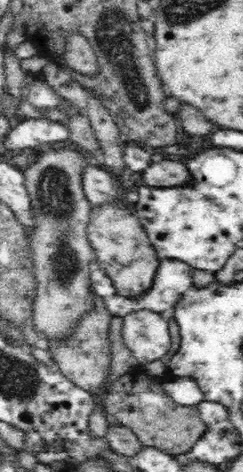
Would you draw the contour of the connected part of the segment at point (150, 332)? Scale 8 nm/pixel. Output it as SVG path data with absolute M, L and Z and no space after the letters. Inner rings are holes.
M134 312L121 323L121 340L140 364L161 359L170 350L167 315L156 312Z

